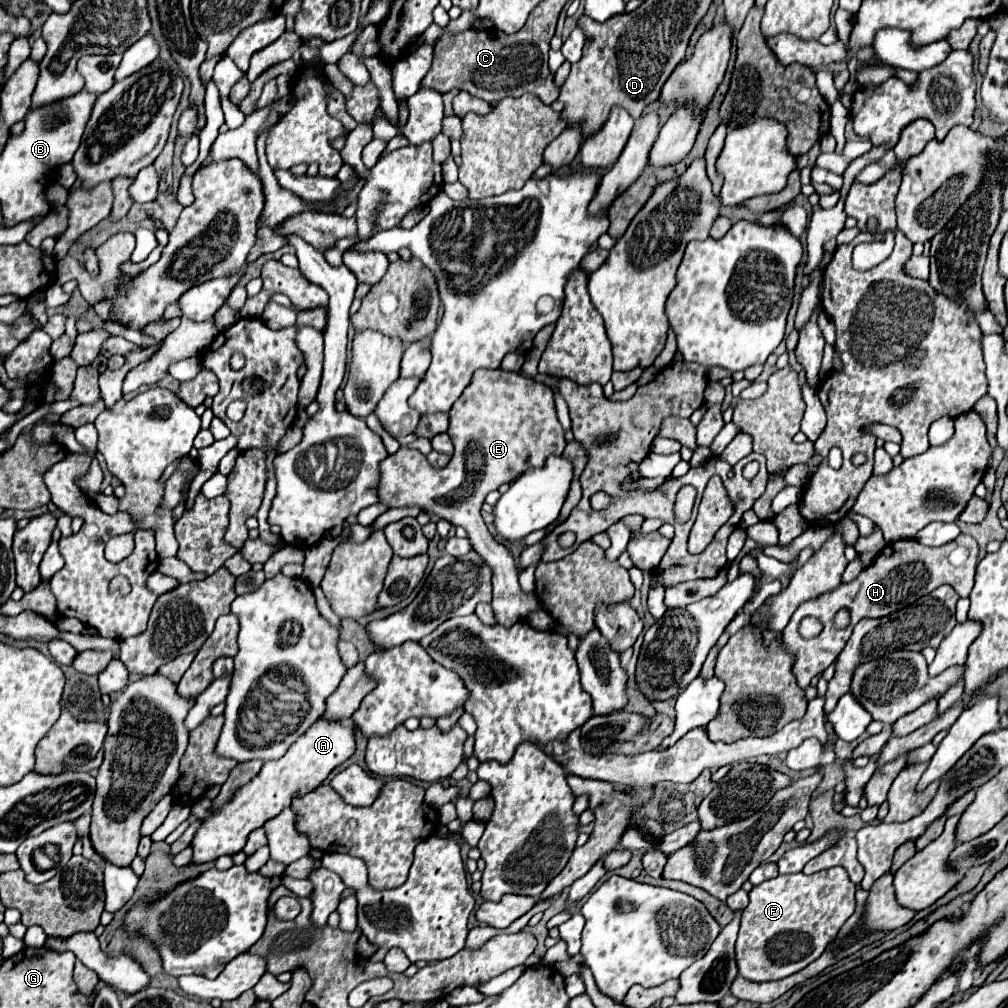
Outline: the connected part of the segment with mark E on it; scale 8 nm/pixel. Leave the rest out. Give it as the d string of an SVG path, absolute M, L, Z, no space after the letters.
M477 370L467 386L467 390L457 398L453 408L449 410L449 436L455 446L455 456L451 462L441 468L433 470L427 458L415 450L401 446L393 455L388 455L381 461L381 486L377 486L379 502L387 508L405 508L405 506L421 506L421 510L449 520L453 526L463 526L469 534L469 540L473 544L473 550L489 564L493 572L493 614L497 624L509 628L515 622L523 620L529 612L541 608L541 602L535 594L525 594L519 588L517 576L519 570L515 566L515 560L507 546L497 542L491 532L487 530L487 524L481 518L481 506L485 502L485 496L499 488L505 482L515 480L523 472L531 468L545 466L549 454L563 454L567 442L563 436L563 428L557 420L555 412L555 398L553 390L541 382L535 382L533 378L527 378L519 372L507 372L507 370Z

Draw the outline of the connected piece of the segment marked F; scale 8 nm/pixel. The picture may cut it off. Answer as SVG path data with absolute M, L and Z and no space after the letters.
M841 866L813 876L803 872L779 874L755 886L749 892L749 906L743 910L735 946L739 974L751 982L781 980L809 966L825 952L825 946L853 914L857 906L855 890Z

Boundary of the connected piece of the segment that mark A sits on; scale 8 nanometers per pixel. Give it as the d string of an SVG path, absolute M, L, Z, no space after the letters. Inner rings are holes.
M317 720L297 742L293 742L289 746L289 750L285 752L285 756L281 756L279 760L273 760L273 762L265 762L261 772L249 782L245 784L243 788L239 788L233 796L233 800L229 804L225 804L221 810L217 810L215 814L207 816L205 818L205 798L199 800L197 804L193 804L191 808L191 814L195 814L199 820L203 820L201 828L197 830L191 846L193 846L193 862L209 862L209 860L217 860L219 856L223 854L229 854L233 856L235 852L243 850L245 842L247 842L247 836L255 830L255 828L261 828L269 818L273 818L275 814L279 814L283 808L287 808L291 804L291 796L295 792L301 792L305 794L305 790L313 790L313 786L319 786L329 774L333 768L337 768L339 764L343 764L349 756L353 756L355 752L355 736L353 736L353 730L355 726L349 724L349 722L321 722Z

